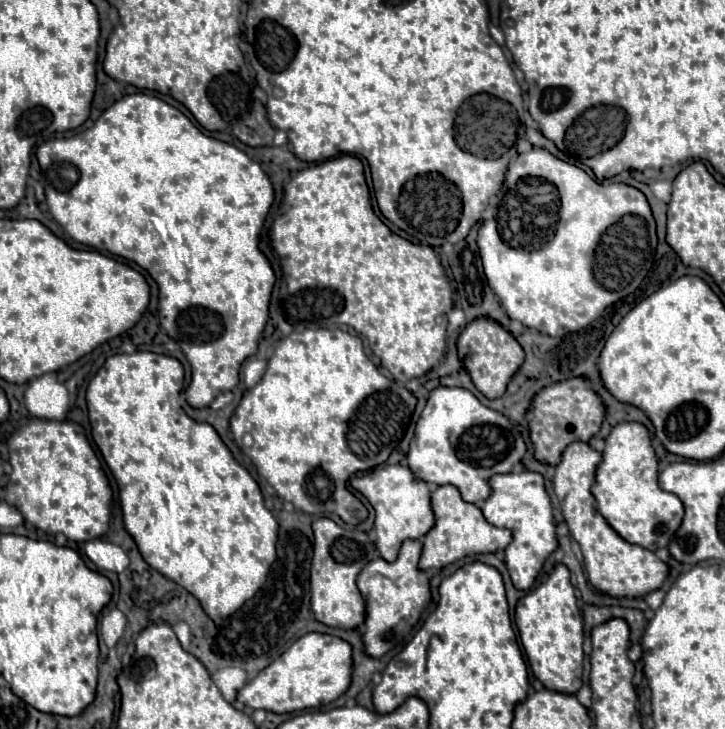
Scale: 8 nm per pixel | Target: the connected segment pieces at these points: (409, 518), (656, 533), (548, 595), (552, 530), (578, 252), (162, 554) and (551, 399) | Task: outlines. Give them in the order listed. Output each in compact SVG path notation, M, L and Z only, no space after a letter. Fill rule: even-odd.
M384 465L352 477L352 487L360 491L376 511L376 547L386 561L394 561L400 545L406 539L422 539L434 525L436 517L430 503L430 487L426 481L416 479L406 465Z
M618 423L610 431L592 493L596 497L598 511L610 523L610 527L628 543L640 545L644 549L656 551L660 547L668 547L670 537L682 525L684 505L678 495L660 489L658 457L648 429L642 423Z
M556 565L548 581L518 601L516 627L528 663L542 685L550 691L574 695L582 687L584 673L584 621L578 609L568 567Z
M534 471L504 473L490 479L492 493L482 505L482 513L488 523L496 527L506 527L512 531L514 541L506 547L506 567L510 571L512 583L520 591L528 591L536 581L544 561L558 547L556 521L552 513L552 501L544 487L544 477Z
M534 147L528 153L520 153L510 163L506 181L504 181L504 189L502 189L502 199L500 199L500 205L496 207L496 215L490 217L490 219L484 219L484 225L478 231L478 247L480 247L480 257L482 257L482 263L484 263L486 279L492 287L492 291L498 295L498 299L500 299L502 307L506 309L508 317L520 321L526 327L534 327L540 333L546 333L550 337L562 337L566 333L580 331L582 327L590 325L598 315L602 315L602 311L606 307L610 307L612 303L630 295L642 283L642 279L648 275L648 271L652 269L656 245L658 245L656 223L654 223L654 217L652 217L650 203L648 203L648 199L644 197L642 191L638 191L636 187L626 185L626 183L598 183L584 169L554 157L550 151L546 151L542 147ZM598 255L600 255L600 275L594 275L594 273L598 273L598 269L596 269L596 257Z
M152 351L112 355L88 383L88 417L94 443L120 489L124 525L134 537L144 561L190 591L210 619L220 623L264 585L270 565L276 559L278 521L266 509L258 483L232 457L216 429L184 413L180 405L182 383L184 367L176 357Z
M582 377L566 379L562 383L544 387L532 401L534 417L530 419L530 439L536 447L536 459L556 465L566 445L570 445L572 441L590 441L590 437L600 431L604 413L606 409L600 395Z

